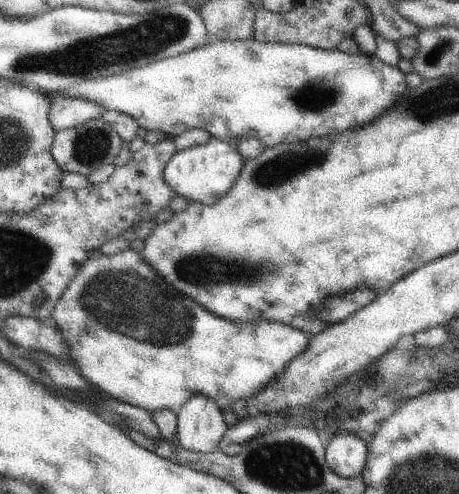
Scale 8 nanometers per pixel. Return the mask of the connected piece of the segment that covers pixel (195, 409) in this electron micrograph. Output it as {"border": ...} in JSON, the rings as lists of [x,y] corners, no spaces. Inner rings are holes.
{"border":[[[193,395],[177,410],[178,443],[188,451],[214,452],[227,425],[223,409],[207,395]]]}

